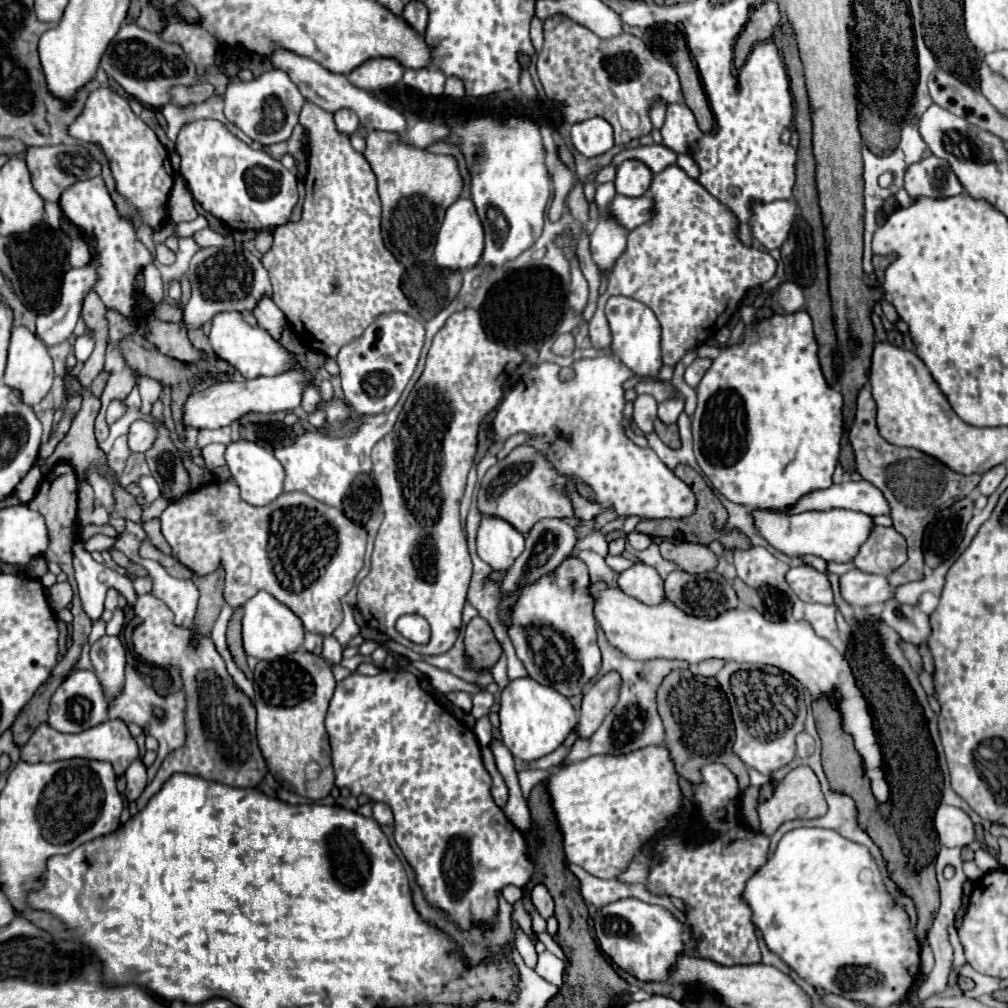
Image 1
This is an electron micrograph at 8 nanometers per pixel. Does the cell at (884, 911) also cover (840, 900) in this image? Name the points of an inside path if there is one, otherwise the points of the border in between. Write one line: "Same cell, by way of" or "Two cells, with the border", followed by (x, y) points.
Same cell, by way of (862, 900)

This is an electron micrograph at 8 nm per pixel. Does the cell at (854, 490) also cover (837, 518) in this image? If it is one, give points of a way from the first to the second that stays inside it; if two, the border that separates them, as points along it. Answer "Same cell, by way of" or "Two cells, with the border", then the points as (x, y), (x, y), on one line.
Two cells, with the border (780, 513), (798, 515), (807, 511), (830, 511), (831, 509), (841, 508), (860, 511), (861, 513), (872, 515), (874, 518)

